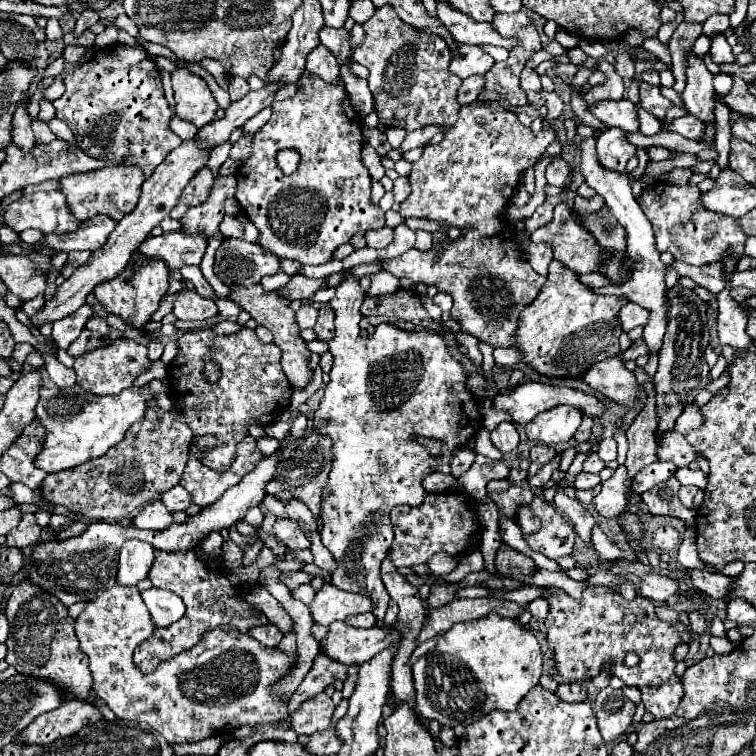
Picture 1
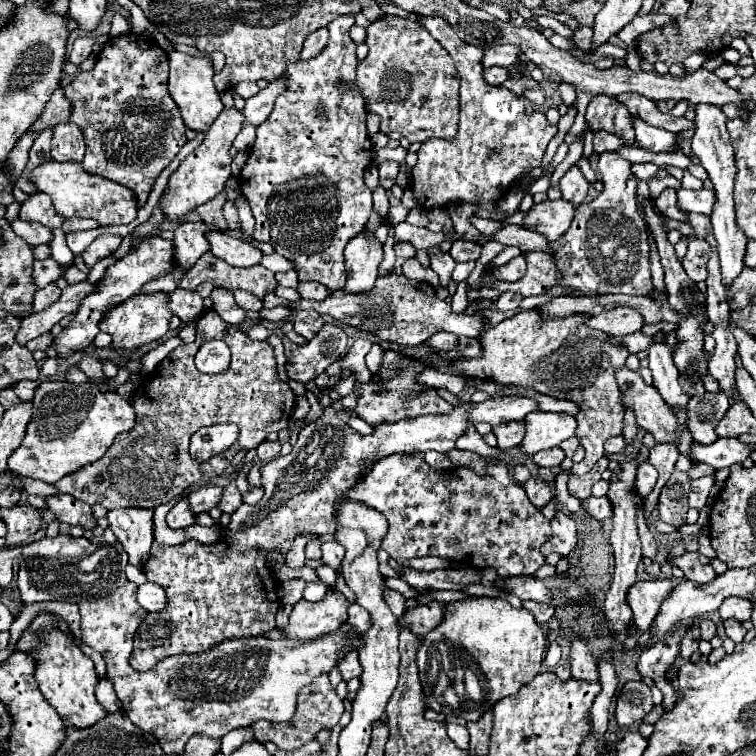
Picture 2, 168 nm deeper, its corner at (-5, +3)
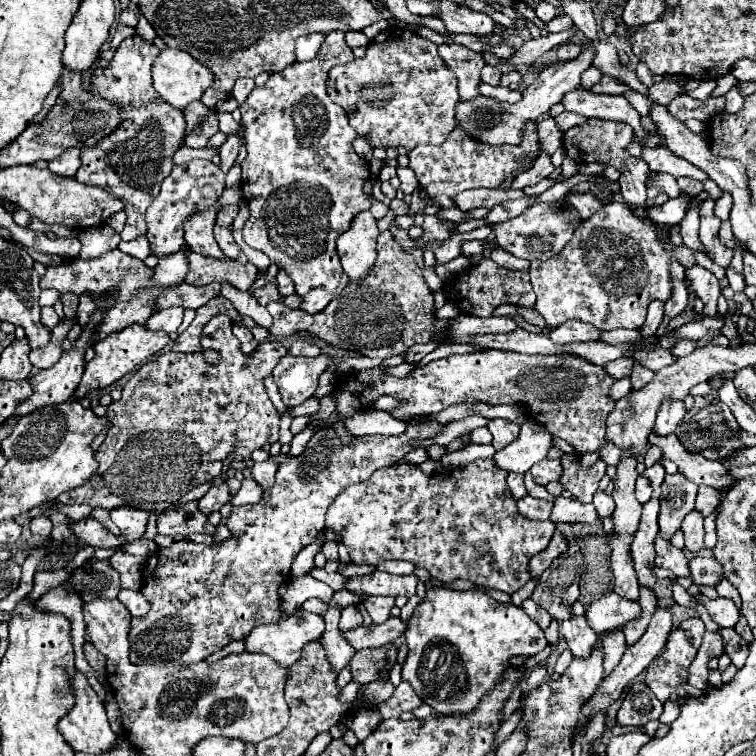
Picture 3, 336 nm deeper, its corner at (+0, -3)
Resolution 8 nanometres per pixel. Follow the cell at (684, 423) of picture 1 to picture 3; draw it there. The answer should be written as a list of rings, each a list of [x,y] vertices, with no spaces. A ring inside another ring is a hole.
[[[697,396],[693,408],[685,414],[679,430],[681,430],[679,440],[685,446],[685,450],[691,452],[691,454],[701,454],[707,460],[725,460],[735,450],[747,448],[741,442],[741,428],[737,424],[737,420],[731,416],[729,408],[725,404],[721,404],[719,400],[707,402],[703,396]]]

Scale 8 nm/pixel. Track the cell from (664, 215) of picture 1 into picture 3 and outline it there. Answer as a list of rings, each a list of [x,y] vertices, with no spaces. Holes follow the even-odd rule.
[[[693,266],[687,272],[687,280],[693,284],[695,294],[703,300],[704,316],[715,316],[718,313],[718,298],[721,296],[721,284],[717,282],[717,278],[709,270],[701,266]]]

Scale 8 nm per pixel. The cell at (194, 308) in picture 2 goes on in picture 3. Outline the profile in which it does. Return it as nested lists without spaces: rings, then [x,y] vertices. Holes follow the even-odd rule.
[[[167,308],[167,312],[155,312],[145,322],[145,328],[151,332],[163,330],[167,334],[173,334],[173,332],[177,332],[181,322],[183,322],[183,308]]]

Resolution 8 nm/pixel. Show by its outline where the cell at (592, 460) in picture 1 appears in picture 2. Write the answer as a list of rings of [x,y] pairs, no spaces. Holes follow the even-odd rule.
[[[602,456],[602,458],[594,464],[594,468],[592,468],[588,474],[578,476],[578,478],[574,478],[574,476],[570,474],[570,480],[568,480],[568,492],[570,492],[572,496],[580,498],[580,500],[590,498],[590,488],[592,488],[594,482],[600,480],[600,474],[608,468],[608,462],[610,462],[610,460],[608,460],[606,456]]]

